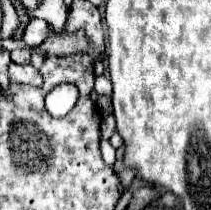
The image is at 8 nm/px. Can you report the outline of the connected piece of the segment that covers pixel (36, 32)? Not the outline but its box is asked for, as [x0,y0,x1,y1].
[23,19,49,47]

